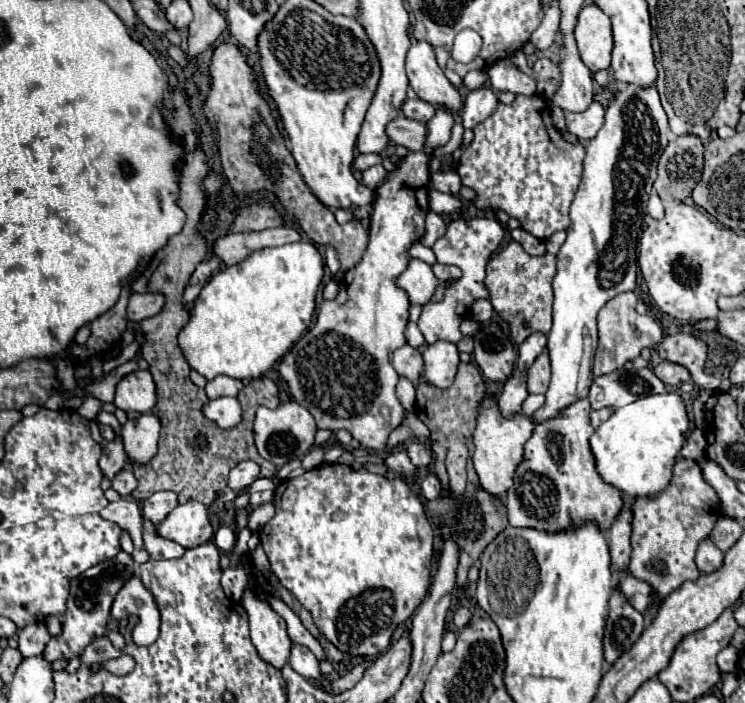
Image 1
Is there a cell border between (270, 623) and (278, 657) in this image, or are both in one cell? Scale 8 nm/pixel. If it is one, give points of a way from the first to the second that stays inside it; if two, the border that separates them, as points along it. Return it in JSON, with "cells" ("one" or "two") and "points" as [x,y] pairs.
{"cells":"one","points":[[280,648]]}

